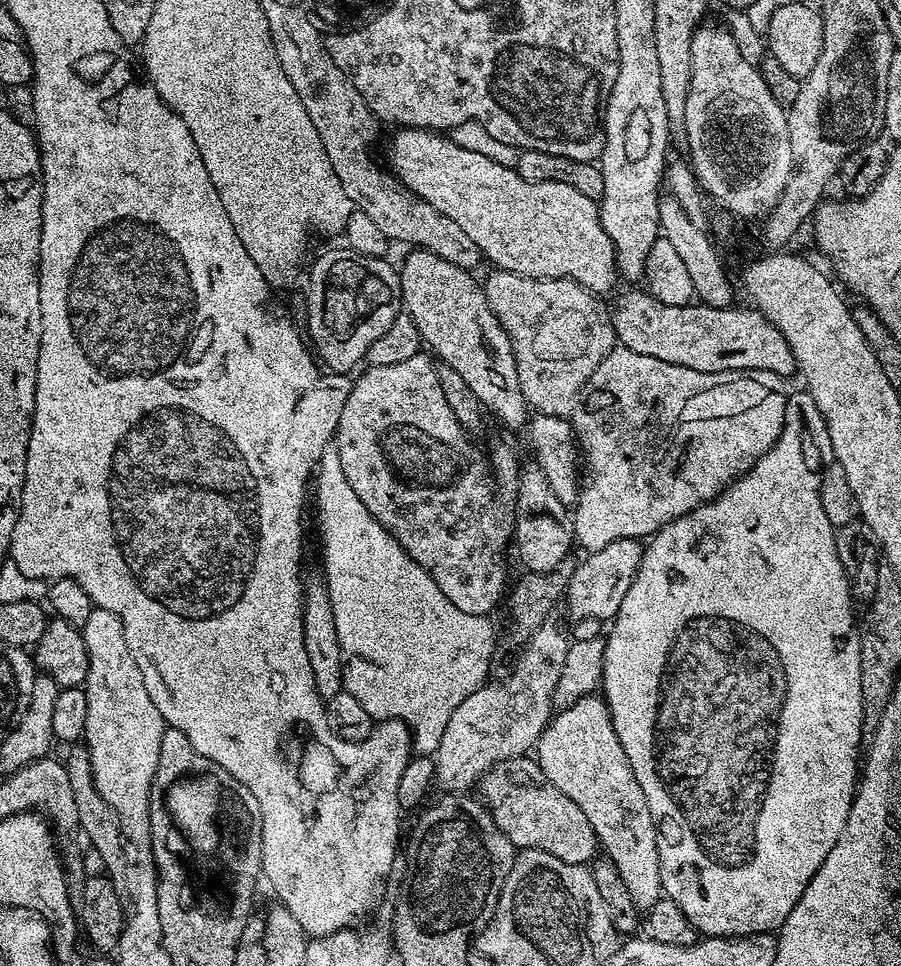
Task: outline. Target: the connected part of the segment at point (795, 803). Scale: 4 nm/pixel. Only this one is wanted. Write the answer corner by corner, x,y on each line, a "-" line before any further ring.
777,444
756,464
749,472
744,472
736,477
728,487
723,488
719,496
698,506
694,511
679,516
665,528
659,528
647,541
644,557
634,574
634,582
630,582
630,590
626,590
626,598
622,598
622,606
618,614
611,621
606,632
604,645
604,678
602,681
602,696
608,701
608,709
614,722
614,730
618,734
618,742
622,742
622,750
626,750
626,758
630,758
630,770
634,770
634,778
638,778
638,786
642,786
642,794
646,794
646,806
650,806
650,814
656,823
656,841
658,842
658,866
662,874
663,895
673,900
682,910
687,920
692,922
692,927
697,933
705,937
710,936
753,936
759,932
775,933
786,922
790,910
802,898
802,890
810,886
810,878
818,874
818,866
826,862
826,854
834,850
834,842
838,842
838,834
842,834
842,826
846,826
846,818
852,812
852,797
856,794
858,783
858,765
862,760
862,744
860,736
865,735
864,711
862,710
862,678
860,677
860,633
858,631
857,617
852,617
852,590
850,587
849,573
844,571
842,562
839,561
838,551
835,550
835,536
837,529
832,527
830,518
826,518
826,510
822,510
820,487
822,474
825,470
827,454
810,454
810,464
790,472
784,450

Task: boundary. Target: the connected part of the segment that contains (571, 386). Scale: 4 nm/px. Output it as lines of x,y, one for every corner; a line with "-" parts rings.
492,270
482,284
486,298
490,302
490,310
494,310
494,314
498,318
498,322
502,322
502,326
506,330
506,334
512,343
512,349
516,355
516,369
518,370
518,378
522,386
522,394
524,402
528,405
533,413
541,416
560,416
563,418
571,417
574,409
578,404
578,397
584,391
584,384
594,374
594,370
598,366
598,362
602,362
602,358
606,358
606,354
617,343
616,332
612,329
612,322
607,311
600,309
600,304
595,295
589,292
587,288
582,287
578,282
573,280
549,280
539,276
523,276
517,272
501,272

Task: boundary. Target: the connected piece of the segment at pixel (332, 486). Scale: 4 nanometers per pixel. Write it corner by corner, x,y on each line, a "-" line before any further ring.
334,446
325,447
320,453
320,458
314,473
314,500
316,496
316,520
320,523
320,544
324,547
324,577
322,583
330,594
330,606
334,610
334,630
338,630
338,646
344,655
344,691
354,694
358,702
362,702
366,714
370,714
373,721
382,720
403,720
408,725
413,737
414,748
420,754
435,754
438,750
438,742
442,742
442,732
446,730
446,724
450,722
450,716
474,690
484,687
489,679
488,667
492,664
492,651
498,648
498,632
492,629
491,619
488,616
475,616
466,614
466,610
458,610
442,590
438,590
438,582
402,550
402,546
393,538
384,527
362,506
362,501
358,499
358,494
350,487
350,482
346,482
346,474
342,471
342,458
338,458
338,450

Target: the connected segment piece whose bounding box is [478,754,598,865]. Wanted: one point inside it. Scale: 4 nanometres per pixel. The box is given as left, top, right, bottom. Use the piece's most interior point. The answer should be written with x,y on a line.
527,807

